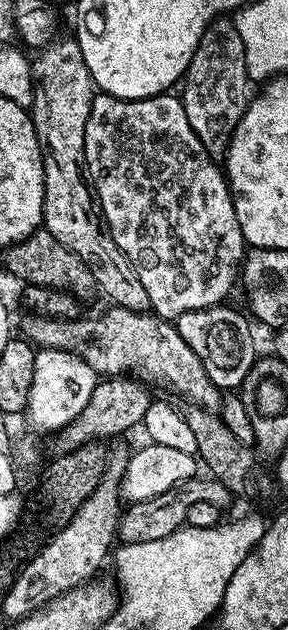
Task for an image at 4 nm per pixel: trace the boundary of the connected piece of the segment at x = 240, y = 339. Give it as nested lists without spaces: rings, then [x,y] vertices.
[[[220,304],[208,309],[188,311],[176,318],[176,328],[184,343],[188,343],[188,347],[192,347],[200,359],[211,383],[219,391],[234,391],[245,383],[255,363],[256,354],[254,337],[250,334],[251,318],[245,312],[237,313],[234,309],[226,308],[225,304]]]

